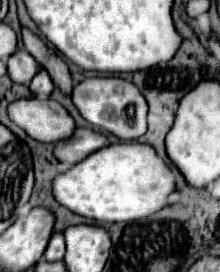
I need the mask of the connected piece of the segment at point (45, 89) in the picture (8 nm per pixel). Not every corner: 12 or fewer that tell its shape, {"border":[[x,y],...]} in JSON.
{"border":[[41,67],[31,81],[31,91],[49,97],[53,81]]}

